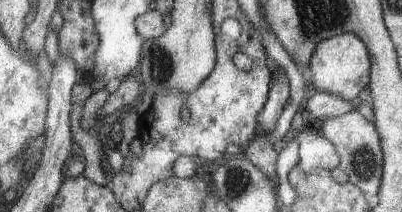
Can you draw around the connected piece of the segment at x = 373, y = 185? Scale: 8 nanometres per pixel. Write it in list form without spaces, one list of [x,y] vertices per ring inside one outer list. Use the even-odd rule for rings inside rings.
[[[356,108],[349,113],[327,119],[320,130],[336,145],[341,158],[339,167],[348,173],[349,182],[362,188],[364,192],[379,194],[383,183],[385,154],[383,140],[376,123],[364,118]]]

